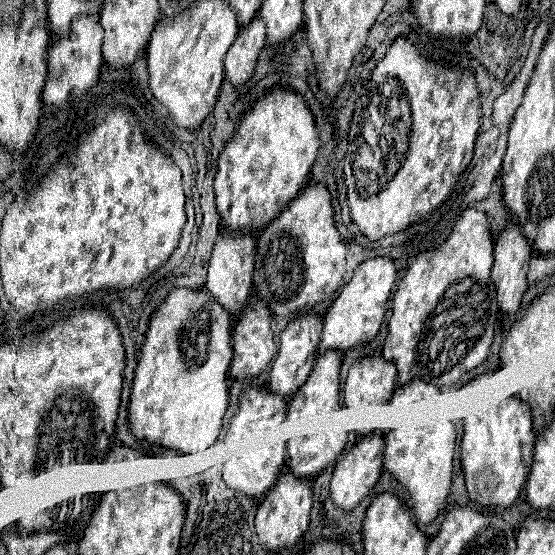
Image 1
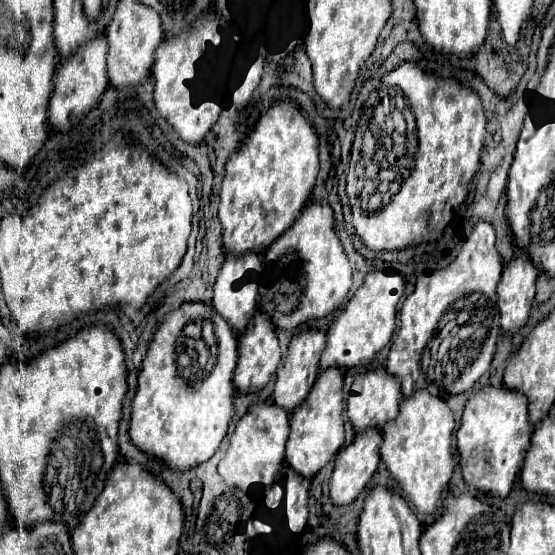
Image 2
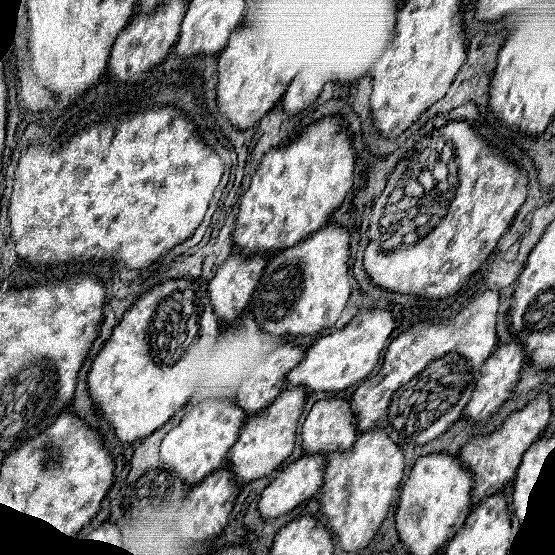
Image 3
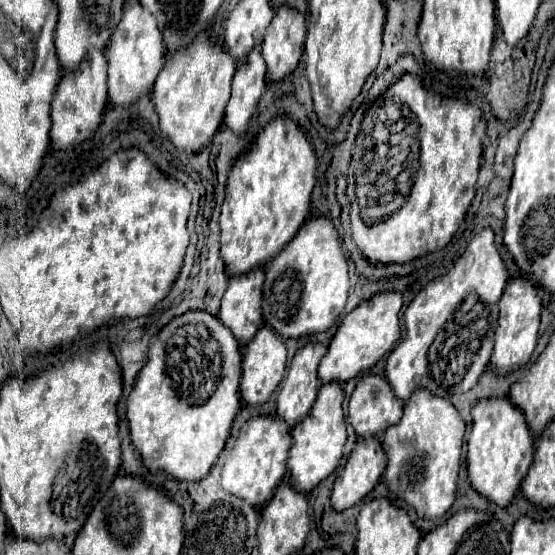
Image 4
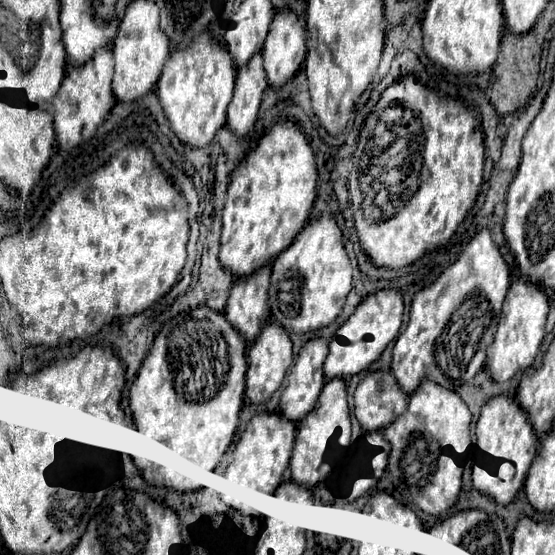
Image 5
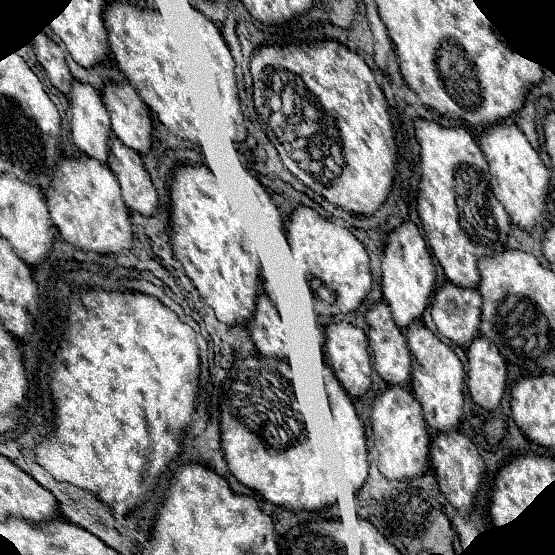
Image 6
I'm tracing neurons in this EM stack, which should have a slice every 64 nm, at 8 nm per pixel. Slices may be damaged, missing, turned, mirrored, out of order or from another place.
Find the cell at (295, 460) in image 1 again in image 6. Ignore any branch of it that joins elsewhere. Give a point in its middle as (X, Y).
(438, 377)

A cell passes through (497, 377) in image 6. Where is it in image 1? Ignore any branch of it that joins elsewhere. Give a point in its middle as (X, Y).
(355, 475)

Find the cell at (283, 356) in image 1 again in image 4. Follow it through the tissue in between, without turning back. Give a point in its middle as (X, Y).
(295, 401)

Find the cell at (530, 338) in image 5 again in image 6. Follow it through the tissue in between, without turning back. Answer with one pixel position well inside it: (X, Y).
(520, 179)

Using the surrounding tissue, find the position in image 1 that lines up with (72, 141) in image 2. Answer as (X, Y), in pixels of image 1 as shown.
(69, 132)

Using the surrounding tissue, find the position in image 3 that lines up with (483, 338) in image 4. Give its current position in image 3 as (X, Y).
(454, 399)

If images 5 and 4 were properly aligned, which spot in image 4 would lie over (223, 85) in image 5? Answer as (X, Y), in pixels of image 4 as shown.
(220, 93)

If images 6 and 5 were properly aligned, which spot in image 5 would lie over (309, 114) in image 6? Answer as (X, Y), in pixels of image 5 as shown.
(406, 165)

